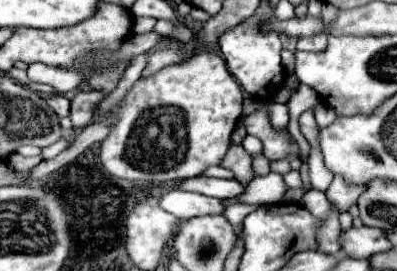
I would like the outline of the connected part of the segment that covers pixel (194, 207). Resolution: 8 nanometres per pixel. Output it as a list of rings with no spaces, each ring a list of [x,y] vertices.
[[[173,189],[161,197],[161,207],[179,219],[193,219],[203,215],[223,215],[225,203],[221,199],[205,197],[199,193],[189,193]]]

